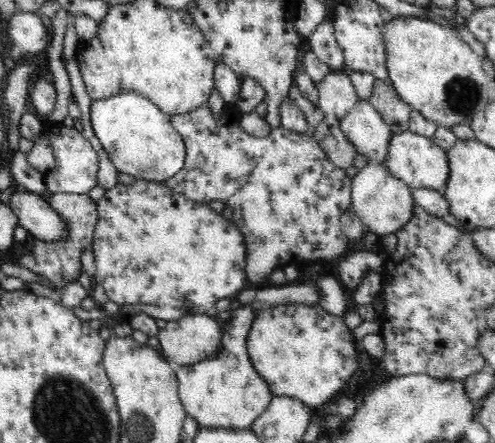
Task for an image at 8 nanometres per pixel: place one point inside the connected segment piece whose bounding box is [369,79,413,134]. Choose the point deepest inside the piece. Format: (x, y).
(385, 100)

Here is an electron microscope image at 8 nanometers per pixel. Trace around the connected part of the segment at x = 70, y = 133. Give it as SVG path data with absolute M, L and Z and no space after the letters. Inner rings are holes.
M63 123L44 124L50 139L50 145L54 149L56 167L45 174L46 195L64 194L88 194L98 183L99 161L96 150L90 140L84 138L76 128L64 126Z

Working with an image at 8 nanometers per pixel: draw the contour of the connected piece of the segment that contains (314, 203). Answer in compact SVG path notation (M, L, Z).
M206 101L202 104L198 110L192 110L186 114L174 115L171 117L173 128L181 135L183 142L185 143L186 156L185 166L172 178L164 180L162 183L165 186L170 187L178 194L184 195L190 200L208 203L211 200L221 200L225 204L230 206L233 214L233 222L240 229L240 233L243 238L246 238L246 250L247 250L247 265L245 268L247 274L247 281L252 284L266 285L267 279L276 268L288 265L289 263L298 263L311 260L334 260L334 258L342 258L342 254L348 250L348 239L342 227L340 227L340 216L351 208L351 178L346 175L344 169L336 167L332 162L328 161L326 153L318 145L318 141L314 139L313 131L300 135L300 133L292 132L286 127L274 128L268 136L264 136L264 139L257 139L254 136L247 134L239 124L240 111L235 108L234 105L225 105L222 108L222 117L216 118L210 110L209 102Z

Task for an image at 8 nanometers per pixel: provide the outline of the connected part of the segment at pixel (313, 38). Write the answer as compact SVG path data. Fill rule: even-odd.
M324 18L307 38L309 49L333 72L343 71L344 55L335 37L332 19Z

